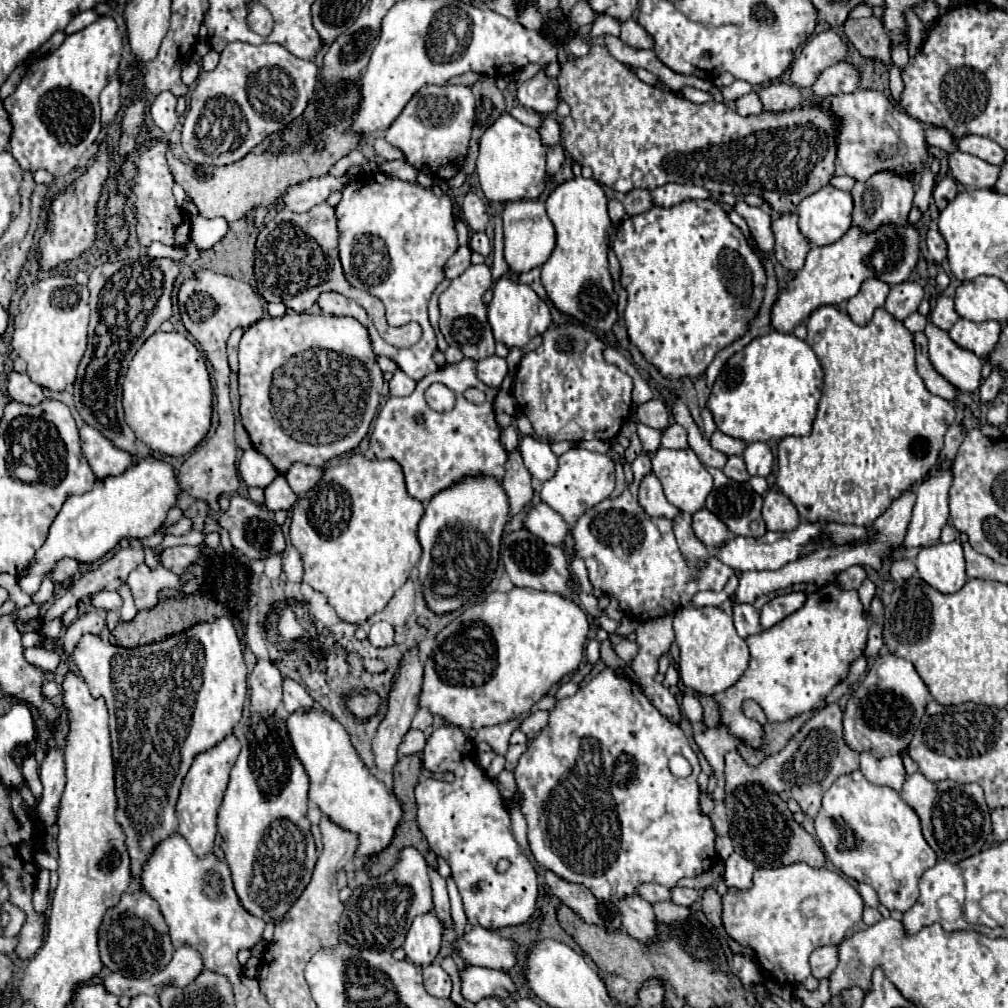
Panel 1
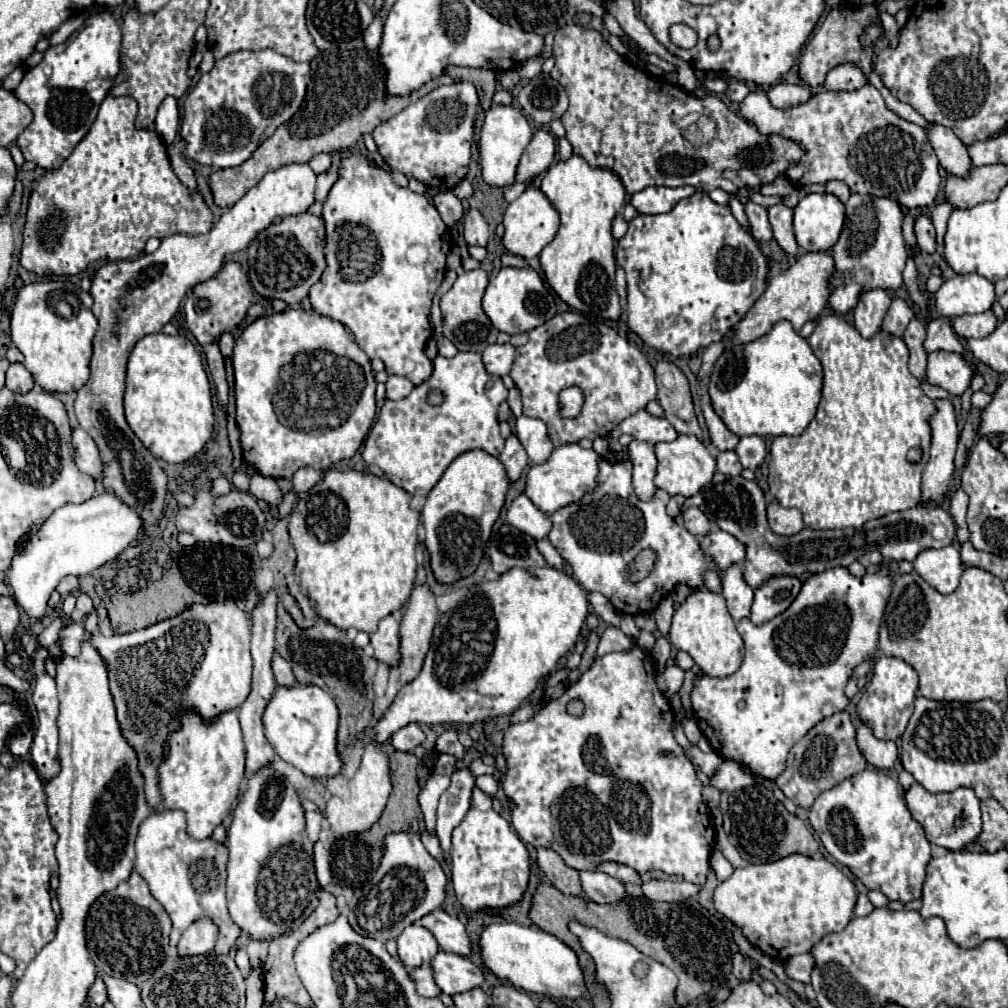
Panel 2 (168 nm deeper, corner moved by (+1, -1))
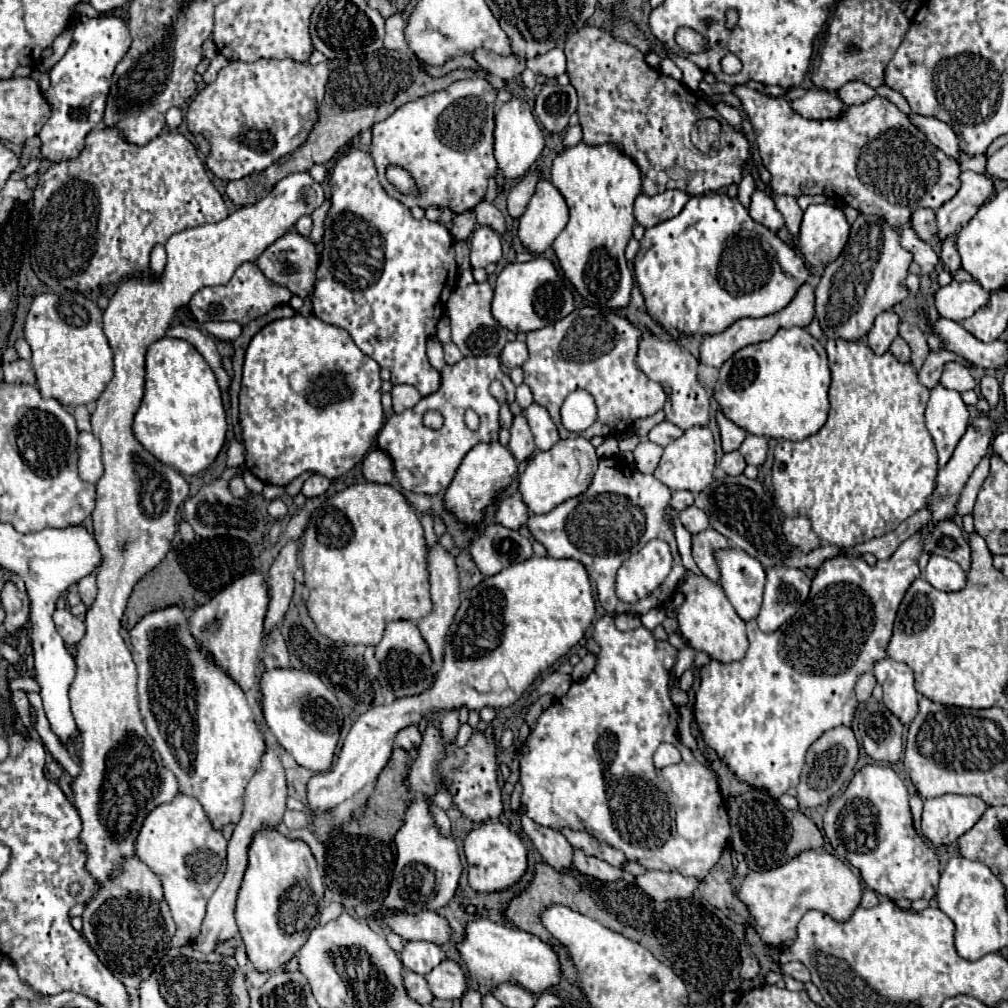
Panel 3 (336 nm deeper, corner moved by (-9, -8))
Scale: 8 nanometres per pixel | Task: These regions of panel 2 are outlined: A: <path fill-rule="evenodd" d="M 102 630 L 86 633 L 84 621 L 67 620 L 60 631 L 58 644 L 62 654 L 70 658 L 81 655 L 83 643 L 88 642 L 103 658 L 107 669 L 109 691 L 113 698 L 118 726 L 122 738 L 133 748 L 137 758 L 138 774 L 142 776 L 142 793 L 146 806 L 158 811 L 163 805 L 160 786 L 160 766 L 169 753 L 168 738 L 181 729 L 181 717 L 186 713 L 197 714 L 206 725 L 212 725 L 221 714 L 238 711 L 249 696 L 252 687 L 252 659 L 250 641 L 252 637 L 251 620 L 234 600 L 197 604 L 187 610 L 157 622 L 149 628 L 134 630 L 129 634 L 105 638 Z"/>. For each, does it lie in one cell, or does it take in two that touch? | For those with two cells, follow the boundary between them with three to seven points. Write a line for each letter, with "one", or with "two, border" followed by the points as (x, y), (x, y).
A: one

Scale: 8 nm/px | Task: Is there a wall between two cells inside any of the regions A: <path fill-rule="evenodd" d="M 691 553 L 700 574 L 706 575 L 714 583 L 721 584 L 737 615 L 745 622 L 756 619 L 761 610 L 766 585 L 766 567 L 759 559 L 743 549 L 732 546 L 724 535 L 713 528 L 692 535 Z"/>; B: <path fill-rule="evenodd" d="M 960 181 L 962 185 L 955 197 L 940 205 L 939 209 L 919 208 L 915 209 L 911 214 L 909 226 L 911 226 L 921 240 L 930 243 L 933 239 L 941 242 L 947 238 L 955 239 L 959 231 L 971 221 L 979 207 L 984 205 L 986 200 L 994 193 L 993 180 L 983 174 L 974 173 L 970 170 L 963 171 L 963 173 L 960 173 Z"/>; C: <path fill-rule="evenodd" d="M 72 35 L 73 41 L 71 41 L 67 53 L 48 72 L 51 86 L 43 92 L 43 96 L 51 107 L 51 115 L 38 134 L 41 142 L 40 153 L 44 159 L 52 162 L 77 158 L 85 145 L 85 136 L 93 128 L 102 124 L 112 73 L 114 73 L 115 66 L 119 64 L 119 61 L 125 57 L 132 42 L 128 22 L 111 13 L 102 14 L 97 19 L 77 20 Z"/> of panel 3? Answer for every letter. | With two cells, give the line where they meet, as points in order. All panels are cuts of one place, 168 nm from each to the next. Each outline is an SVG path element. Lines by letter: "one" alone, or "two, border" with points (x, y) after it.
A: two, border (730, 545), (720, 546), (712, 553), (718, 567), (719, 582)
B: two, border (936, 210), (935, 224), (933, 238)
C: one

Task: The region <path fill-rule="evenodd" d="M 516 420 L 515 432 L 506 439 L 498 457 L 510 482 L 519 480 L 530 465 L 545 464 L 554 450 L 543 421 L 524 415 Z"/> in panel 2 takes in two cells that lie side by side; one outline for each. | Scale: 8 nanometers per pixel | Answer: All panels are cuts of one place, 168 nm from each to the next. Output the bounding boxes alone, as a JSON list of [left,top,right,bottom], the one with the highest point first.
[[514,415,554,465],[498,433,530,482]]

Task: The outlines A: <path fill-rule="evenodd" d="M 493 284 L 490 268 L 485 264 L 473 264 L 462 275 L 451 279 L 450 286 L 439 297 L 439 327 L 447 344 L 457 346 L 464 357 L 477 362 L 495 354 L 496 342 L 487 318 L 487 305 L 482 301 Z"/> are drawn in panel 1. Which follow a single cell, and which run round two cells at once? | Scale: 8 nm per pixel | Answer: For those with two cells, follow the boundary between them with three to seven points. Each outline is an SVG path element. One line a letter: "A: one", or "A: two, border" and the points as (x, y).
A: one

